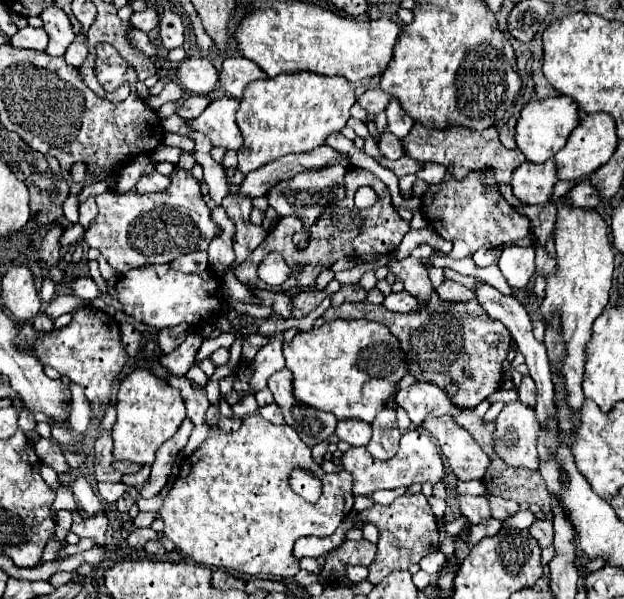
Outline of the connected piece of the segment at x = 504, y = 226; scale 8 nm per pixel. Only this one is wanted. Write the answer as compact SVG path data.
M492 169L470 171L462 181L454 179L454 175L446 171L442 183L430 185L430 189L422 195L420 211L442 239L454 243L449 253L452 259L472 257L478 249L496 249L500 245L524 239L530 231L530 219L518 213L502 197Z

